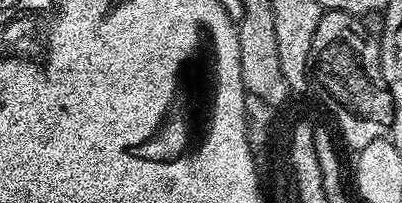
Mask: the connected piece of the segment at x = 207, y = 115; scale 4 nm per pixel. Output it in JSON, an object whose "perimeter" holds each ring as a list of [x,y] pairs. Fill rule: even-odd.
{"perimeter":[[[197,24],[195,38],[201,43],[198,43],[196,52],[188,61],[188,74],[182,75],[179,84],[184,91],[186,88],[189,92],[206,92],[205,100],[174,99],[171,120],[174,120],[177,124],[166,123],[153,139],[147,142],[139,142],[139,146],[134,148],[127,146],[123,149],[125,156],[133,156],[133,160],[141,160],[144,164],[177,164],[177,160],[193,160],[193,156],[197,156],[197,152],[201,152],[201,148],[205,148],[209,136],[213,136],[213,120],[217,120],[217,96],[221,96],[221,56],[217,56],[217,36],[213,36],[213,28],[209,28],[209,24]]]}

